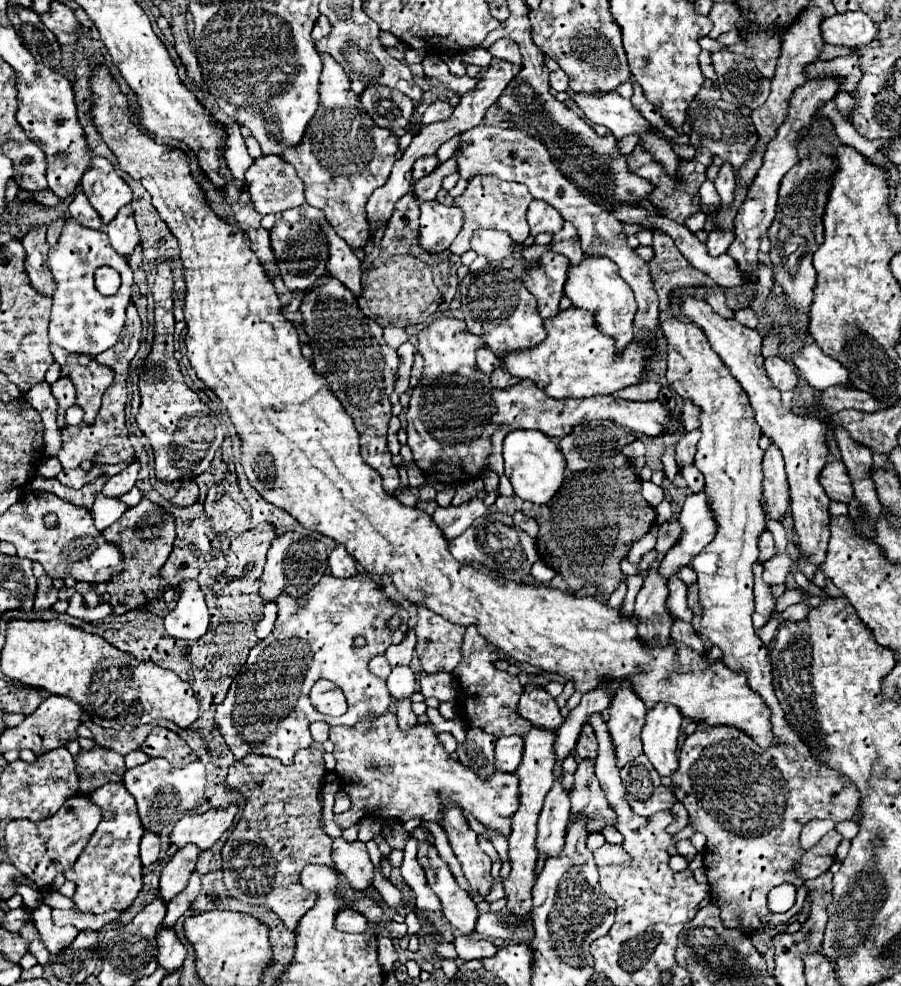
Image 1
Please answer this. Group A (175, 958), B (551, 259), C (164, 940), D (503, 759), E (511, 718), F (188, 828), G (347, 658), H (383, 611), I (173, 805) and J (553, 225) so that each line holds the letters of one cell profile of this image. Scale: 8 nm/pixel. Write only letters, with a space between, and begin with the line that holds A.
A C
B
D
E
F
G H
I
J

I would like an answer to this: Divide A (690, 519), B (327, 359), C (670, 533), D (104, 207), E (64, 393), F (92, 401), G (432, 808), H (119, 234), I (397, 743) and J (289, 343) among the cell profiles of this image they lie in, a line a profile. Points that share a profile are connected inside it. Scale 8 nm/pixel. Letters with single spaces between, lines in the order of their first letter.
A
B
C
D
E
F
G I
H
J

